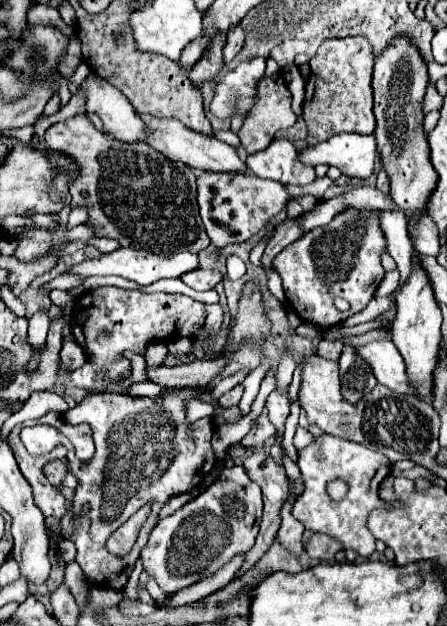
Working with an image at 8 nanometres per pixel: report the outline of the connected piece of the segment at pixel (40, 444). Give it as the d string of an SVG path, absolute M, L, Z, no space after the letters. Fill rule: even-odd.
M173 389L173 393L175 395L165 397L127 397L111 393L87 395L81 405L75 407L75 417L81 417L83 423L89 423L93 427L93 437L97 437L97 451L87 463L73 457L73 444L55 427L35 425L21 431L21 441L32 456L41 456L51 452L57 445L65 445L68 468L81 475L81 483L75 489L73 501L81 515L71 541L77 547L75 561L81 565L83 573L101 587L121 591L127 585L129 573L133 571L139 557L135 553L125 557L111 555L105 549L109 535L143 505L151 507L147 523L155 521L167 499L197 487L215 465L215 455L209 443L213 435L211 419L205 417L189 423L185 419L183 405L191 397L191 389Z

